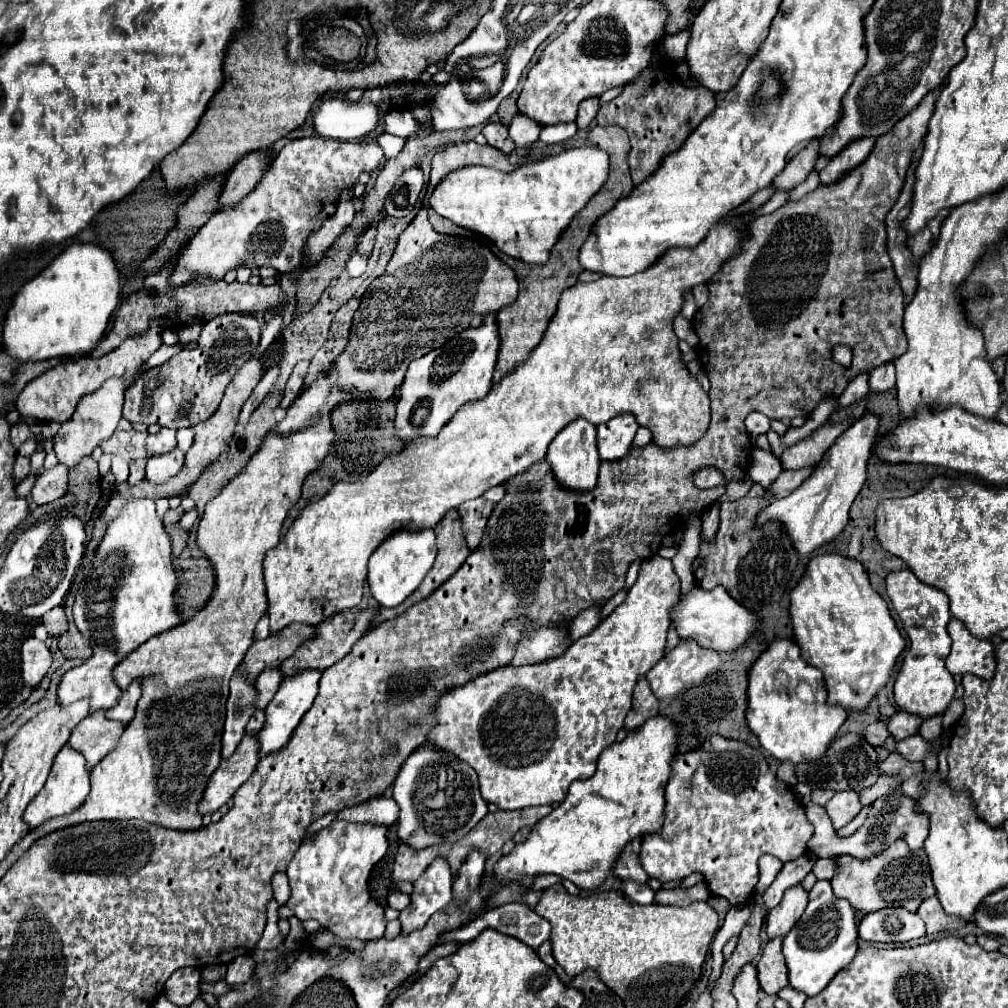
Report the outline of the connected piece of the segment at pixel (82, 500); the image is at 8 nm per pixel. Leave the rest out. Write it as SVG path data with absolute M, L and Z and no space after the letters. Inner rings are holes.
M87 456L79 466L69 470L69 494L79 498L75 506L75 516L83 522L89 522L97 500L101 498L101 474L97 470L97 462Z

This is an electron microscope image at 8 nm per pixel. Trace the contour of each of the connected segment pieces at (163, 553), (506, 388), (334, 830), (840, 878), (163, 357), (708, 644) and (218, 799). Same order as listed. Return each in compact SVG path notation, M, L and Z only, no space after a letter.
M139 498L133 502L127 502L121 510L121 514L107 526L105 536L101 544L95 550L93 560L81 568L81 582L75 594L75 604L73 604L73 620L75 626L87 636L93 638L93 656L85 660L81 666L71 668L63 674L63 680L59 684L57 696L59 704L67 706L73 704L75 700L89 698L91 700L91 710L107 710L115 706L115 702L121 696L121 688L113 680L113 668L127 658L133 650L137 650L143 642L147 642L151 636L157 636L165 630L171 630L183 622L179 614L179 604L173 598L177 590L177 576L175 576L175 566L173 566L173 554L171 554L171 538L161 522L161 518L155 512L155 502L149 498Z
M737 218L727 224L715 224L707 238L695 248L667 250L653 266L635 276L601 276L595 282L577 282L563 290L551 326L541 344L531 352L531 358L495 384L483 400L465 404L459 414L443 426L437 438L419 438L407 444L399 454L385 458L363 482L337 482L325 498L309 504L279 546L267 552L263 562L271 634L281 632L293 622L315 626L343 610L355 608L363 596L367 560L389 534L435 528L447 510L479 498L489 488L503 484L507 478L543 460L549 442L575 418L585 418L599 426L617 414L633 414L639 426L651 430L651 442L661 450L691 446L703 438L711 420L709 396L689 374L687 366L681 364L673 318L683 306L685 292L697 284L709 282L721 264L739 250L745 228L737 228L735 220Z
M333 820L323 830L311 834L295 852L287 876L291 898L287 906L303 920L317 920L331 934L349 940L375 940L385 934L385 908L371 896L369 876L387 852L387 826L369 822Z
M903 840L893 842L887 850L867 860L841 856L841 866L835 878L831 880L831 886L837 898L845 898L855 910L865 914L889 906L903 906L909 912L917 912L919 904L935 894L925 850L913 852Z
M163 344L163 346L159 346L159 350L147 360L147 366L143 366L143 372L147 372L149 368L155 368L155 366L165 364L165 362L167 362L171 356L175 356L179 350L183 350L181 344L175 344L175 346L167 346L167 344Z
M695 586L687 594L681 594L677 606L671 610L671 624L677 630L677 636L681 640L695 640L703 648L711 648L717 652L729 652L739 646L743 646L749 636L757 630L759 618L739 606L723 586L717 586L713 590L703 590Z
M245 736L235 754L231 758L221 760L217 770L211 774L207 790L203 792L203 798L199 802L201 816L213 814L223 804L227 804L237 792L237 788L251 778L259 760L257 758L259 744L255 740L257 740L255 736Z

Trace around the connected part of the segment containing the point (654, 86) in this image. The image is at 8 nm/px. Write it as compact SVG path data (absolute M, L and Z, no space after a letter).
M650 64L643 74L625 86L625 90L611 100L609 104L603 104L597 114L597 124L601 126L621 126L631 140L631 154L629 154L629 166L631 166L631 178L633 184L643 184L663 162L667 154L673 154L683 146L687 140L687 134L703 122L711 112L715 110L715 94L703 86L685 88L679 82L675 82L669 68L665 65L655 68Z

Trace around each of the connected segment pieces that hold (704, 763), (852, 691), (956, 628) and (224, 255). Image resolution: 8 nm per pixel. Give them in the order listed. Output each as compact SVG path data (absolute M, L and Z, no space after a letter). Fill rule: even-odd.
M707 736L699 750L675 754L671 776L665 786L665 820L659 834L647 834L641 842L641 866L659 882L683 880L691 872L703 874L713 896L725 898L731 906L743 906L751 900L757 886L757 860L763 854L777 856L783 862L799 858L807 852L807 840L813 826L805 816L805 806L785 782L769 770L765 756L745 742L723 736Z
M825 552L807 562L807 570L789 594L789 616L801 657L825 676L829 702L863 710L891 678L905 640L897 630L887 602L871 588L861 562Z
M951 618L947 632L953 640L951 652L945 660L945 668L951 674L975 674L979 678L991 680L995 674L995 648L989 640L975 638L965 630L963 622Z
M311 136L287 142L271 162L259 186L241 202L217 210L183 248L171 282L181 286L201 276L223 278L229 270L239 266L269 266L279 274L303 268L307 238L333 214L341 192L355 186L359 174L363 170L375 170L381 160L383 148L373 140L339 142Z

